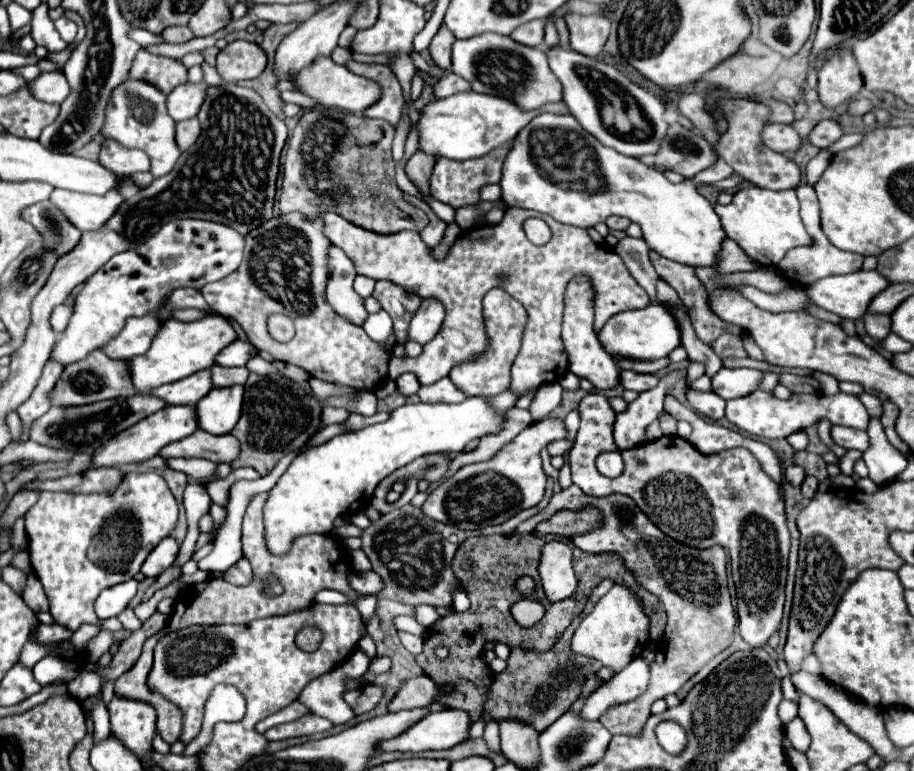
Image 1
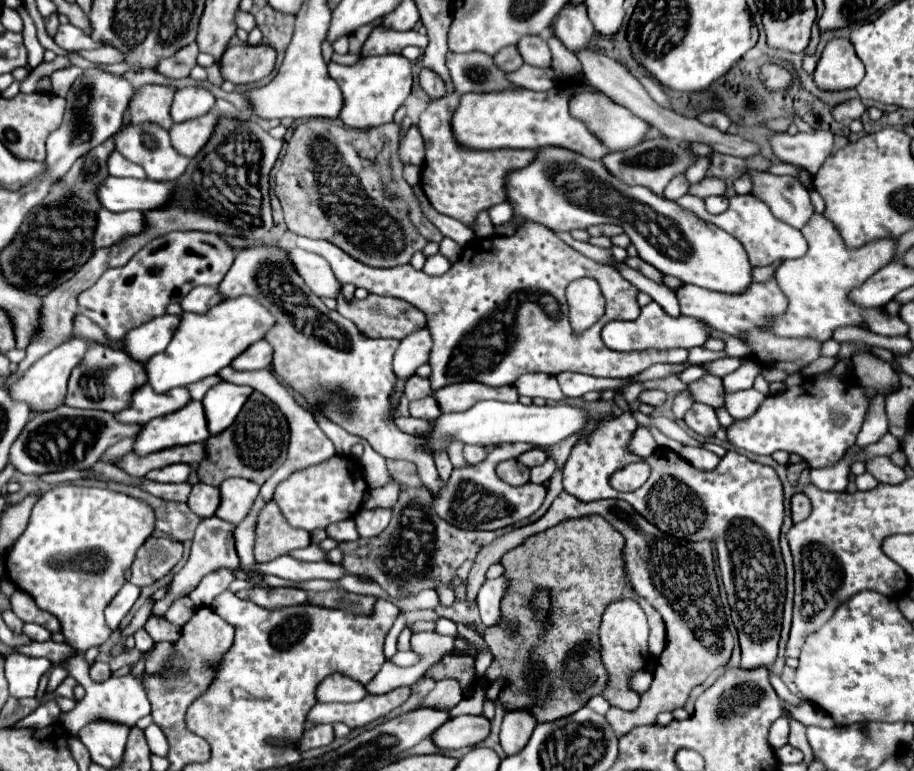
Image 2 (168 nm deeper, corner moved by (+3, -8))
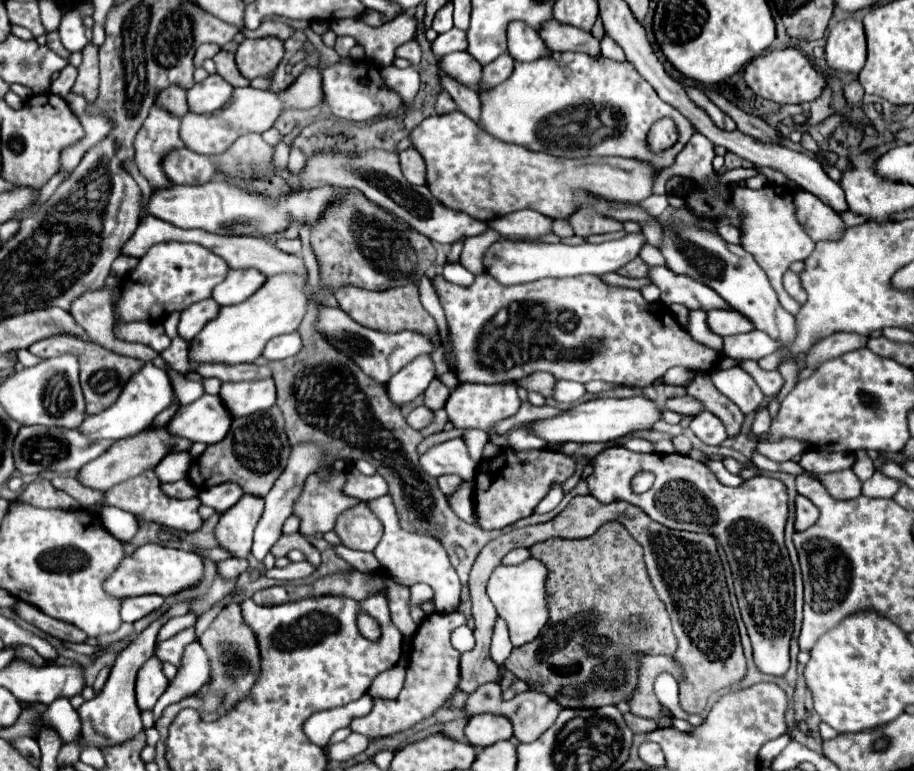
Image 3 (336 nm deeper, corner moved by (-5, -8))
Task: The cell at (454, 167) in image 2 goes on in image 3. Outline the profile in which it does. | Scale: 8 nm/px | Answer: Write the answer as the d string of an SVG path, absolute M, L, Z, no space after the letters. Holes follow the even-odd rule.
M448 112L444 116L430 116L426 120L422 120L414 130L412 130L412 144L414 148L418 148L418 152L422 154L422 158L426 160L426 184L432 192L432 196L436 196L436 200L440 200L446 208L454 208L460 212L466 212L468 216L472 216L474 220L482 220L488 222L488 216L500 218L506 216L510 212L516 210L524 210L524 208L532 208L548 218L568 218L574 212L576 200L574 200L574 190L582 188L588 190L592 194L598 194L606 200L614 200L614 202L640 202L648 196L652 196L652 186L656 182L658 170L648 164L646 160L632 160L632 158L596 158L596 156L588 156L588 158L556 158L548 152L532 152L524 146L516 146L516 144L506 144L500 142L492 136L488 136L474 120L468 120L468 116L464 116L462 112Z

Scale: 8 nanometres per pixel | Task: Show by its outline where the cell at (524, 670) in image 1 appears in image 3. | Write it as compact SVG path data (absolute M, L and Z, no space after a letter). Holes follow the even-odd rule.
M616 520L606 522L596 530L596 534L588 538L550 538L538 542L530 548L530 556L540 560L548 568L546 588L548 588L550 618L534 642L512 650L504 666L514 676L528 682L532 690L550 696L562 708L600 708L606 704L618 704L622 700L628 700L636 688L638 682L636 652L666 654L666 656L672 656L676 652L676 638L672 634L670 618L646 574L642 548L620 522ZM632 614L640 614L640 620L644 622L642 626L638 626L640 636L636 632L628 632L628 626L632 626L630 624ZM566 664L574 664L576 670L562 672L562 666Z

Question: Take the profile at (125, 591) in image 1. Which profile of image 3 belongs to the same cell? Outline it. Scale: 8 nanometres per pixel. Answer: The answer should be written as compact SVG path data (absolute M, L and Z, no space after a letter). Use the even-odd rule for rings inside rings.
M134 596L134 598L124 598L122 600L122 610L120 616L124 622L136 622L142 616L150 614L152 610L160 608L164 602L162 596Z

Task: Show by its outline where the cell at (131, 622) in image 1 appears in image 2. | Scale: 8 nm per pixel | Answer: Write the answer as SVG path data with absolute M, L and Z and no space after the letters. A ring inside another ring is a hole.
M138 630L138 632L134 634L134 640L136 640L136 648L138 648L140 652L148 652L148 650L154 646L154 640L148 636L146 630Z

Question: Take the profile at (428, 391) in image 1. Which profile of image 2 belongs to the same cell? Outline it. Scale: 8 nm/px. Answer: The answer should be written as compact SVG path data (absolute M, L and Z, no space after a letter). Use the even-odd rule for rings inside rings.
M428 396L428 398L424 398L424 400L410 402L410 416L412 416L412 418L422 418L422 420L434 422L440 414L442 414L442 412L440 412L434 396Z

